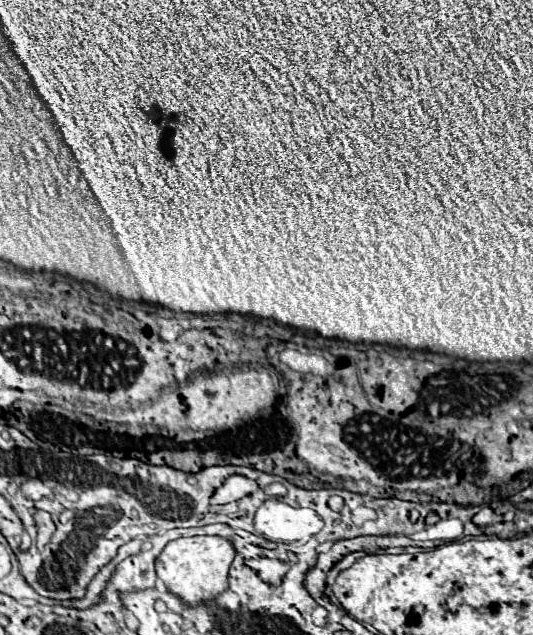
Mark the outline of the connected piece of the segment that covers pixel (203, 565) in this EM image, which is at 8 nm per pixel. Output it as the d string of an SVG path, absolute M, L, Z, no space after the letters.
M218 535L180 537L170 541L156 557L156 575L164 581L168 591L180 595L184 603L196 605L200 601L212 601L224 587L228 587L228 569L234 559L234 545Z

